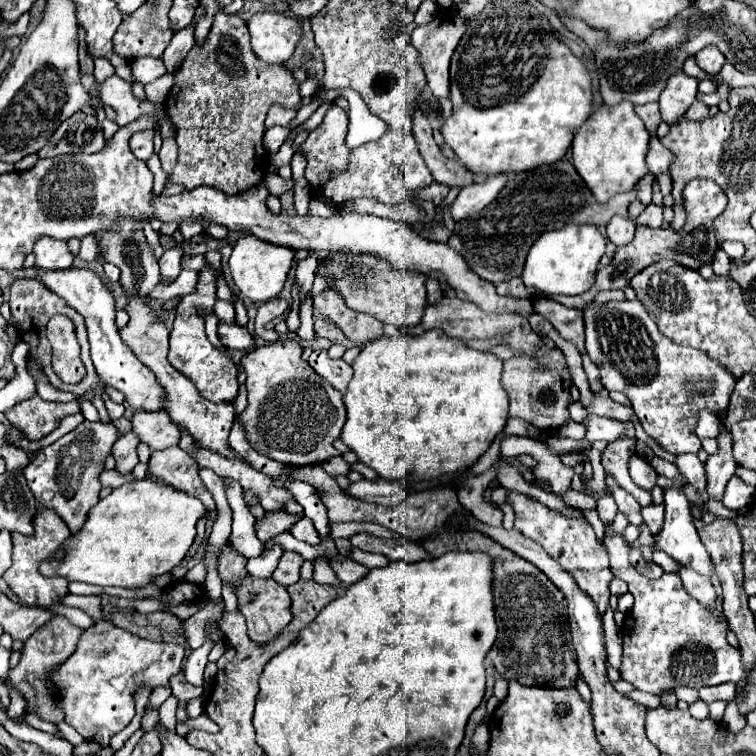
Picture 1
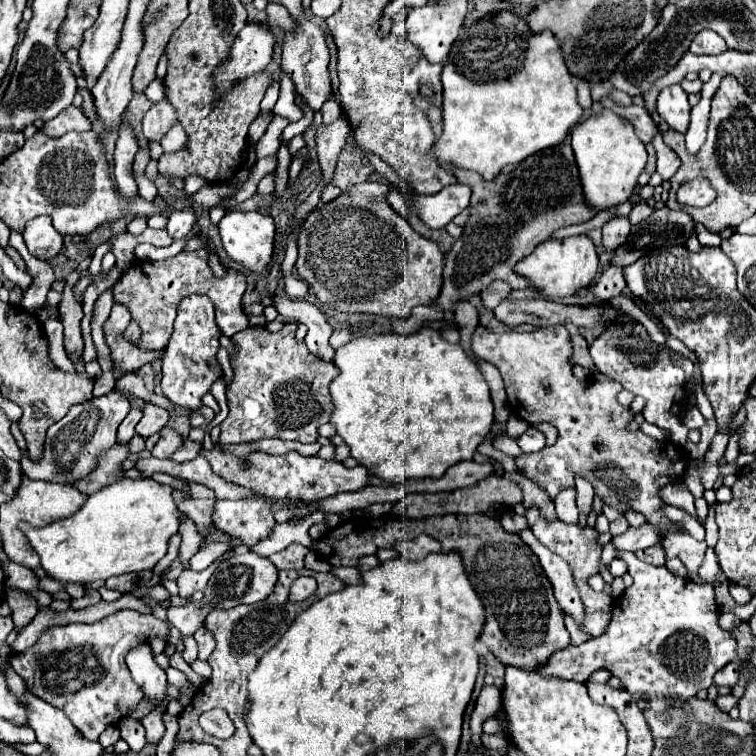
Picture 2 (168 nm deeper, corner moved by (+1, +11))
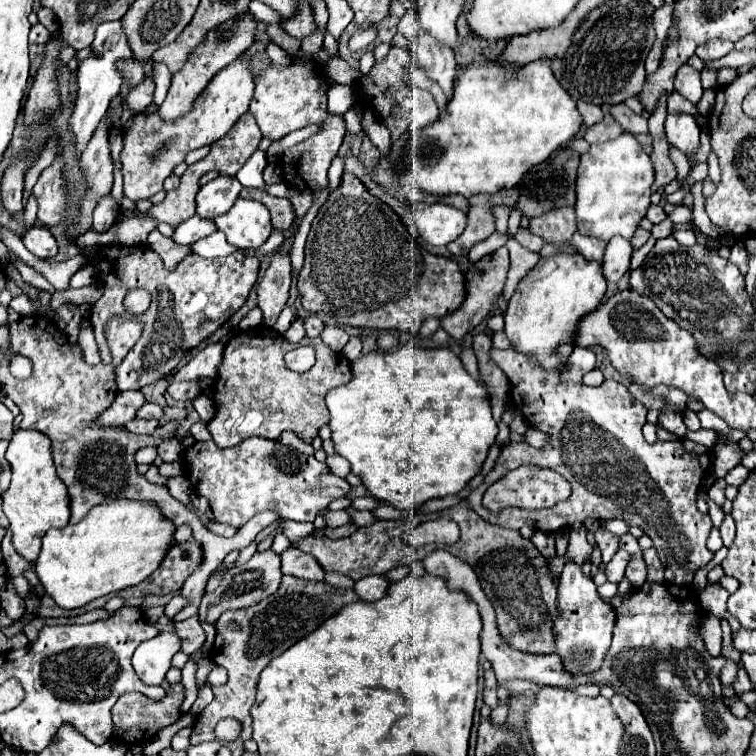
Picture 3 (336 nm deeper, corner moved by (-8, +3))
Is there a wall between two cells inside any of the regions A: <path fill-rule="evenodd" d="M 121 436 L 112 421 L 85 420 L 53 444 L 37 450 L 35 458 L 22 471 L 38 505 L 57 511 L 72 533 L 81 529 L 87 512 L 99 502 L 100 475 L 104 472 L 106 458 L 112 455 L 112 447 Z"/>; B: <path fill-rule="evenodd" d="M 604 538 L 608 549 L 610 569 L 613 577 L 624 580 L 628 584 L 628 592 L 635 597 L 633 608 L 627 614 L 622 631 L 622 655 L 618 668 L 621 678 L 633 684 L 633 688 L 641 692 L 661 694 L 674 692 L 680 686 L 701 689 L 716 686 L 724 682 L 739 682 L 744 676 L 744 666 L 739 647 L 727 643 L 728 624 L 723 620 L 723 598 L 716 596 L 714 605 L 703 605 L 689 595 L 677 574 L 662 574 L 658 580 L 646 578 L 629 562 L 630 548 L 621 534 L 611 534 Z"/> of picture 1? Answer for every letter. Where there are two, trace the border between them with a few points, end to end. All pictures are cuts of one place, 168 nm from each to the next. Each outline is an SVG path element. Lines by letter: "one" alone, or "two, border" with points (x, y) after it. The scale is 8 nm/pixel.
A: one
B: one

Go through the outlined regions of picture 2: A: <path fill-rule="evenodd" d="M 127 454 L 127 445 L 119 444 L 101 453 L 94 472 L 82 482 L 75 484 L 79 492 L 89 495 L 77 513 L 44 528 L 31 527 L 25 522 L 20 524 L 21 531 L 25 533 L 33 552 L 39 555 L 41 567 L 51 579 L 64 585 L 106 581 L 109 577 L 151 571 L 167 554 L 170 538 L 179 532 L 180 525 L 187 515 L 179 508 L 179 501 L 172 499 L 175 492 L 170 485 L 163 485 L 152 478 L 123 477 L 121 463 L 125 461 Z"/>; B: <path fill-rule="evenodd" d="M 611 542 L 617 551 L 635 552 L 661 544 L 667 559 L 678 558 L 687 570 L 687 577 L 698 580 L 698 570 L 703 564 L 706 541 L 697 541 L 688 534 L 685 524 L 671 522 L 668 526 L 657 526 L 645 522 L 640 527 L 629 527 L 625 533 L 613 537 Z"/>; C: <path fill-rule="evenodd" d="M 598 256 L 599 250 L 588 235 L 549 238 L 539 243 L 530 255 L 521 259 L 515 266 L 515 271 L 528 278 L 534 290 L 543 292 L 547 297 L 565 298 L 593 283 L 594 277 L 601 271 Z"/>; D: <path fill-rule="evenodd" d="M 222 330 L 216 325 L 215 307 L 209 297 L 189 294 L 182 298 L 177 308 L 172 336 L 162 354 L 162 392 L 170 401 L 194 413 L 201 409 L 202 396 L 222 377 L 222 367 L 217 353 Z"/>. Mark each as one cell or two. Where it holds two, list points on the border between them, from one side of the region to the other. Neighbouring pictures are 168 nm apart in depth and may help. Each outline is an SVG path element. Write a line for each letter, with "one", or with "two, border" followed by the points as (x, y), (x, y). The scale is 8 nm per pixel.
A: two, border (123, 477), (113, 480), (89, 496)
B: two, border (686, 532), (671, 529), (662, 539), (661, 544)
C: one
D: one

